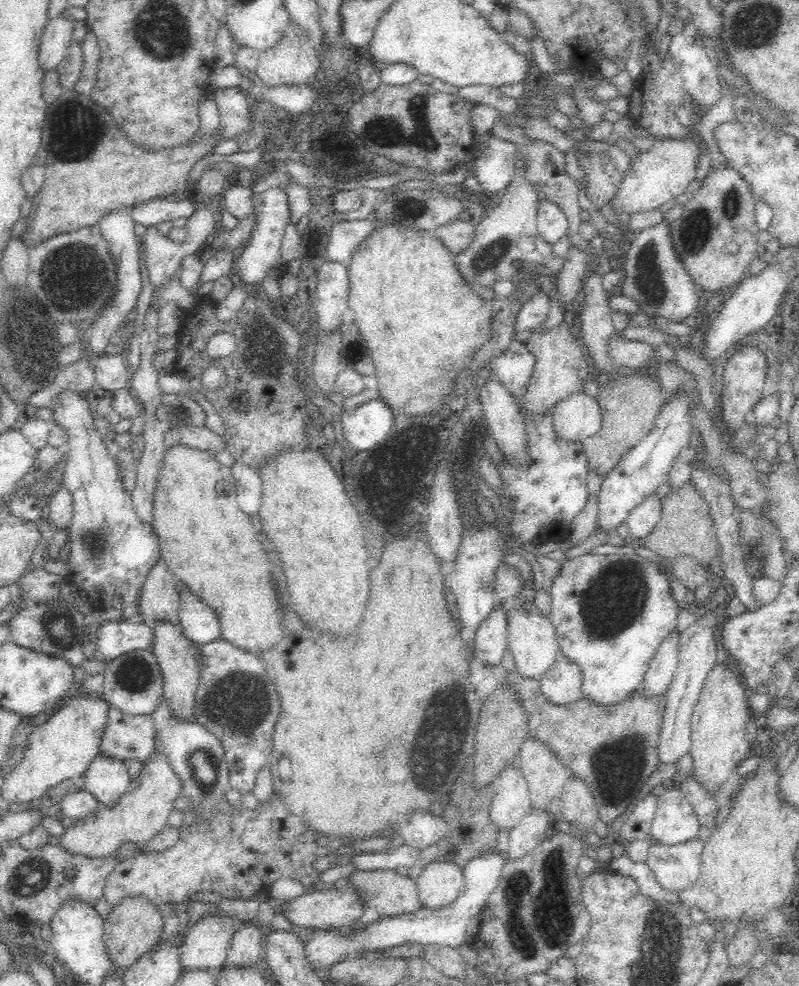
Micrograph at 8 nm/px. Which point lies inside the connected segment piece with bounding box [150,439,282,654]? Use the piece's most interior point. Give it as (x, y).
(208, 543)

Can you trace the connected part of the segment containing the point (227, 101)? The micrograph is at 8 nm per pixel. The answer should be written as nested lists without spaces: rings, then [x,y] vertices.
[[[238,87],[220,88],[215,91],[215,102],[219,109],[219,124],[223,124],[223,134],[228,139],[244,132],[251,126],[249,104]]]

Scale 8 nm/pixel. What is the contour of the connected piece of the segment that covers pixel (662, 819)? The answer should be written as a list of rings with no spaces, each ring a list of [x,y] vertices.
[[[679,787],[666,790],[656,800],[657,808],[649,828],[652,838],[664,846],[680,846],[697,838],[702,826]]]

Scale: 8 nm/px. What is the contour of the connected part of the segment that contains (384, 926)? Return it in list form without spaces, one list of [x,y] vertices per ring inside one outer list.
[[[488,853],[469,860],[463,865],[465,883],[458,896],[442,906],[442,908],[426,908],[421,906],[412,912],[400,912],[392,916],[381,916],[373,922],[358,923],[353,926],[328,926],[328,928],[312,928],[307,931],[306,942],[303,943],[304,959],[310,969],[331,968],[333,964],[360,955],[377,955],[389,948],[396,948],[405,943],[441,947],[460,947],[466,941],[466,927],[469,920],[485,906],[489,892],[496,886],[500,878],[500,870],[506,857],[500,854]]]

